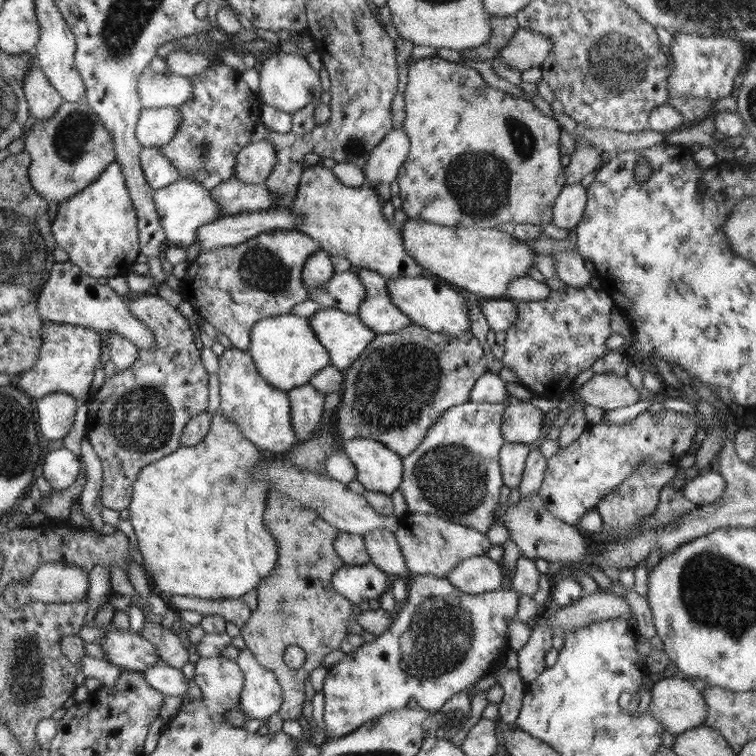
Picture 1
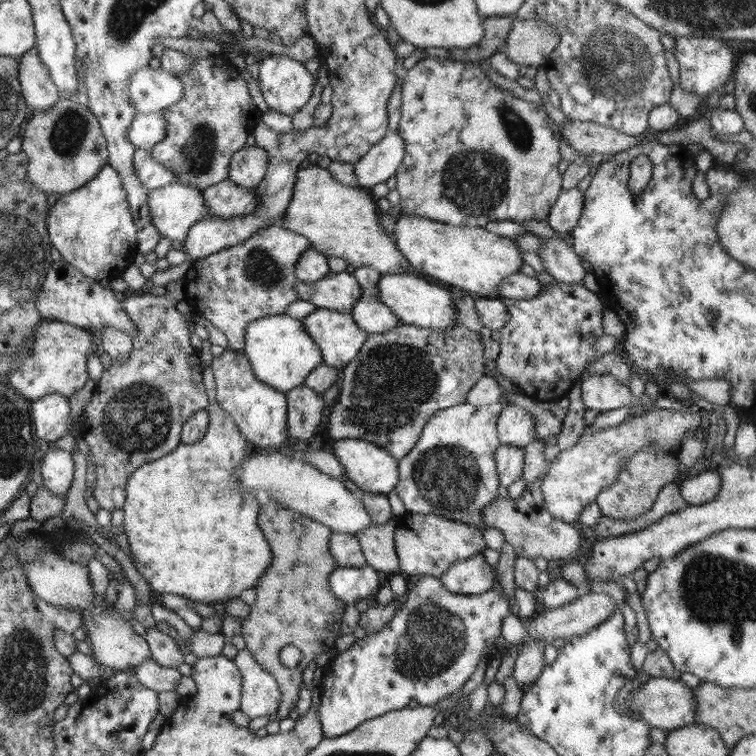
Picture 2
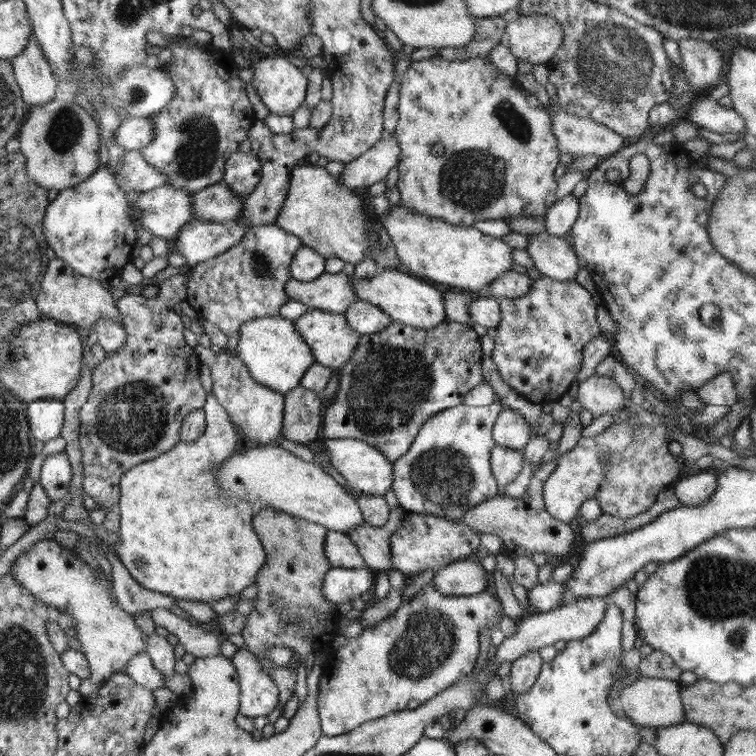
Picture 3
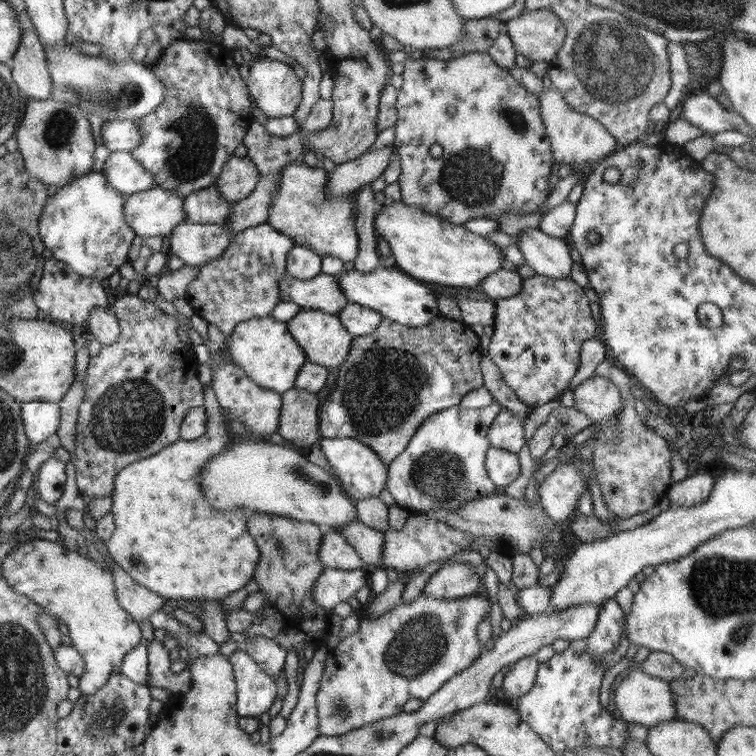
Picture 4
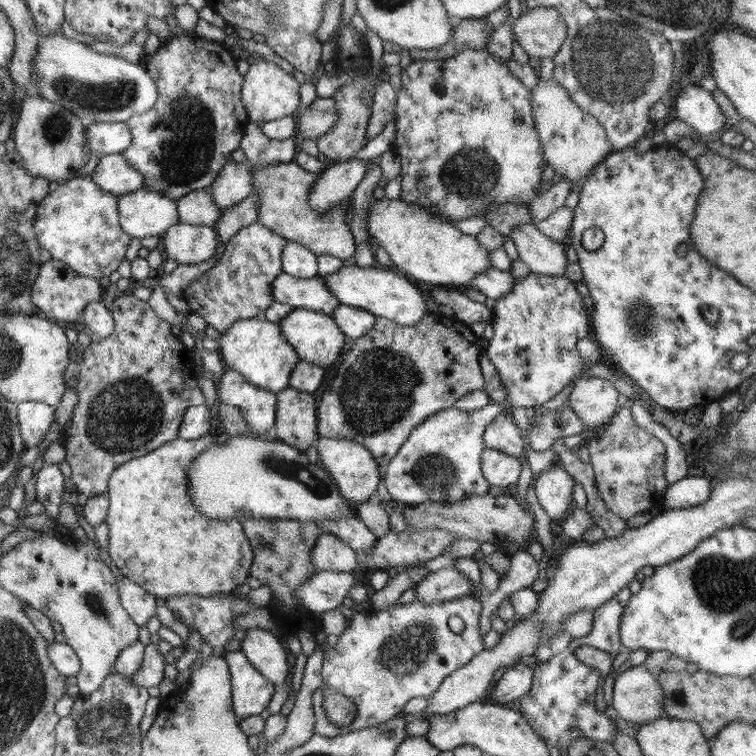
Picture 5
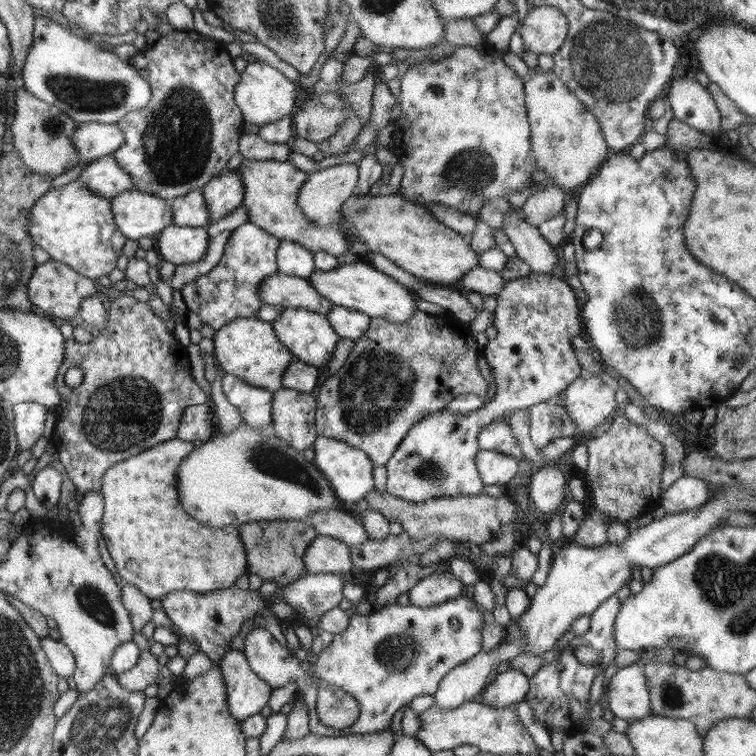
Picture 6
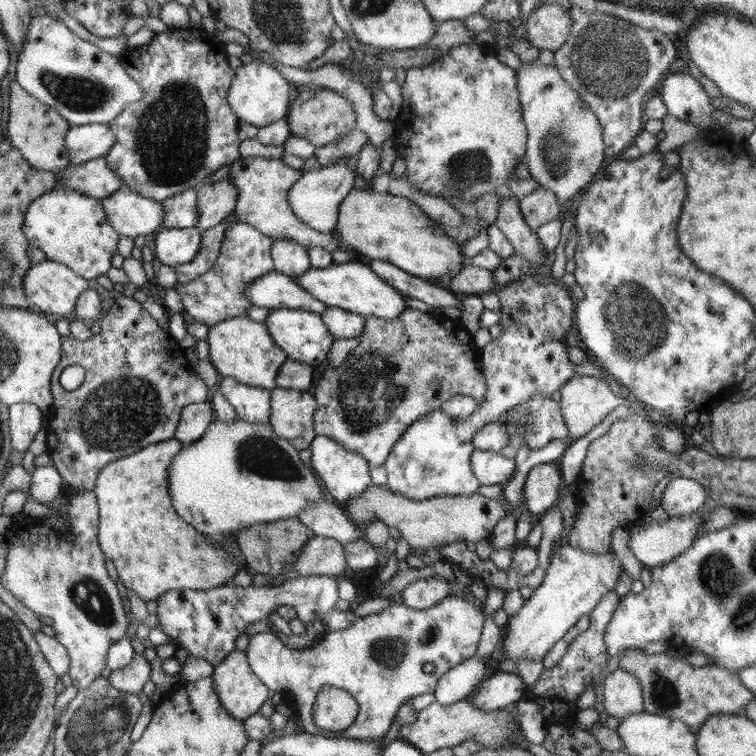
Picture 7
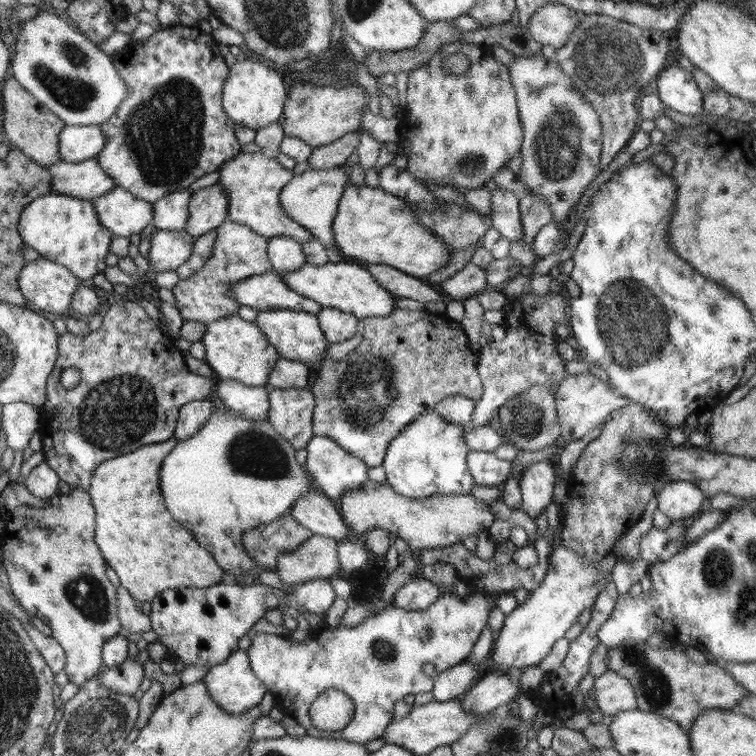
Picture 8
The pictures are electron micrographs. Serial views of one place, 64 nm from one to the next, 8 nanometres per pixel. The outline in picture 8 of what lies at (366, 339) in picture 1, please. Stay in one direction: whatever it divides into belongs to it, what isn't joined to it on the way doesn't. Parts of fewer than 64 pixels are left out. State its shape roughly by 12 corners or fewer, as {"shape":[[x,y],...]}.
{"shape":[[258,311],[281,358],[322,362],[329,342],[315,314]]}

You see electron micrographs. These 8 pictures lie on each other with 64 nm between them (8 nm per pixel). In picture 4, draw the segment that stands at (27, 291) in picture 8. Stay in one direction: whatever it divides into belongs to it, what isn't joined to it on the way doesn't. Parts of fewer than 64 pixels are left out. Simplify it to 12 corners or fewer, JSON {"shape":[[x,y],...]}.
{"shape":[[54,257],[34,302],[48,320],[87,324],[111,308],[100,281]]}

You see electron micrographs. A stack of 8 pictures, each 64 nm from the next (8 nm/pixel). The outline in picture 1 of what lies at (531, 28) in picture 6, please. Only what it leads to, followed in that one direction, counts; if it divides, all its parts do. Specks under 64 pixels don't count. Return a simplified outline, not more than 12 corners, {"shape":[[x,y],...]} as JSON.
{"shape":[[516,28],[497,54],[514,70],[539,67],[552,49],[550,38]]}

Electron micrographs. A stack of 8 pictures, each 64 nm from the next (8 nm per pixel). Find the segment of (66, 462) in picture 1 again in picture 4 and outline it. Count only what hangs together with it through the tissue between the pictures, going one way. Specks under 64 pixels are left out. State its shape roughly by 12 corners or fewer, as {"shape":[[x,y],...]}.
{"shape":[[50,457],[35,476],[40,498],[56,505],[64,492],[66,464]]}

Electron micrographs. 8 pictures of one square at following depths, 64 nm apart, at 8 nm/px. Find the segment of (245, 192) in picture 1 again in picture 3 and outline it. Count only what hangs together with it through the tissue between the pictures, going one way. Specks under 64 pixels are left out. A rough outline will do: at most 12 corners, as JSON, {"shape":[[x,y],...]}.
{"shape":[[224,182],[192,193],[195,219],[239,219],[244,200]]}

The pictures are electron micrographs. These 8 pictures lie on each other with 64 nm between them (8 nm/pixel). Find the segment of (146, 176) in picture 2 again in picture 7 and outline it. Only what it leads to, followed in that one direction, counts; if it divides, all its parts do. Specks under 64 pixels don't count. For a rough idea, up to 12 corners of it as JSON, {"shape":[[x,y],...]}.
{"shape":[[103,155],[55,175],[62,186],[108,198],[124,186]]}

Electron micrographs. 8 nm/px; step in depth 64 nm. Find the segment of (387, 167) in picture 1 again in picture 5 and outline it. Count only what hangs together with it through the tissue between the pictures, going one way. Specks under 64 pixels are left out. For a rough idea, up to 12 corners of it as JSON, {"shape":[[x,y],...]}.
{"shape":[[373,160],[330,164],[310,190],[310,207],[325,214],[346,203]]}

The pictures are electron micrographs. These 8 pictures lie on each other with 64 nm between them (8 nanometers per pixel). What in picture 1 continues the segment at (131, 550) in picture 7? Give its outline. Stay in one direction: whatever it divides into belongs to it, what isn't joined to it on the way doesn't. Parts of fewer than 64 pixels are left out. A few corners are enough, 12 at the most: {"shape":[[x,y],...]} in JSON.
{"shape":[[222,415],[140,470],[127,508],[158,593],[272,574],[271,455]]}

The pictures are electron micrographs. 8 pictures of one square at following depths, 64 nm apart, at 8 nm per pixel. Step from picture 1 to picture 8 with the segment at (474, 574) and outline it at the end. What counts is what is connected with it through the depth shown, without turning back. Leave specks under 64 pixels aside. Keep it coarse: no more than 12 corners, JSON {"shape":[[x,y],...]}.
{"shape":[[410,578],[394,605],[424,610],[447,593],[436,581]]}

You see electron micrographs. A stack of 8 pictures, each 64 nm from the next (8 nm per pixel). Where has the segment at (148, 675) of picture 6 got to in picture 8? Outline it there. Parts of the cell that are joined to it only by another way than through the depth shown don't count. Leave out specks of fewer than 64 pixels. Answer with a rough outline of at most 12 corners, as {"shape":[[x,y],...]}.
{"shape":[[130,658],[96,679],[118,694],[134,695],[144,665]]}

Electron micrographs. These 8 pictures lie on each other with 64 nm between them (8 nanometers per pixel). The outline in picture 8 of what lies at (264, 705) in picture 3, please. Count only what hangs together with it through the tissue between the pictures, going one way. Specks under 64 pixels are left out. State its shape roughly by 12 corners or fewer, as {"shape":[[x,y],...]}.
{"shape":[[234,651],[203,676],[230,714],[258,707],[268,689]]}

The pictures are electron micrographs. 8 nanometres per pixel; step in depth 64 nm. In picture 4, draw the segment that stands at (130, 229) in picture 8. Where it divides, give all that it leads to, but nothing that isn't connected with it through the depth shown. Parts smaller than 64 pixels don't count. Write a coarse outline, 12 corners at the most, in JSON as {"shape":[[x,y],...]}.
{"shape":[[158,186],[126,196],[126,223],[166,239],[187,221],[184,198]]}

